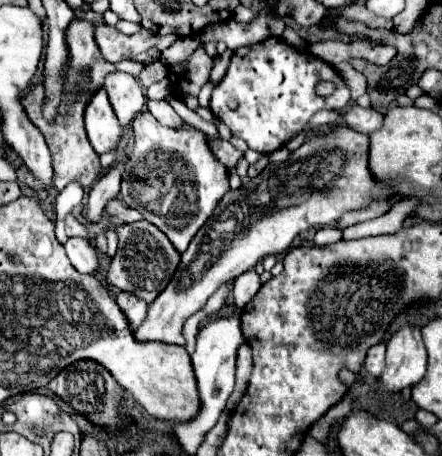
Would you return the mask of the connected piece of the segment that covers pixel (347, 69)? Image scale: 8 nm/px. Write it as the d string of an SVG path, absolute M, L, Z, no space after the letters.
M341 62L336 66L336 70L341 75L346 85L351 90L351 99L355 101L367 92L367 80L363 74L356 71L350 63Z

